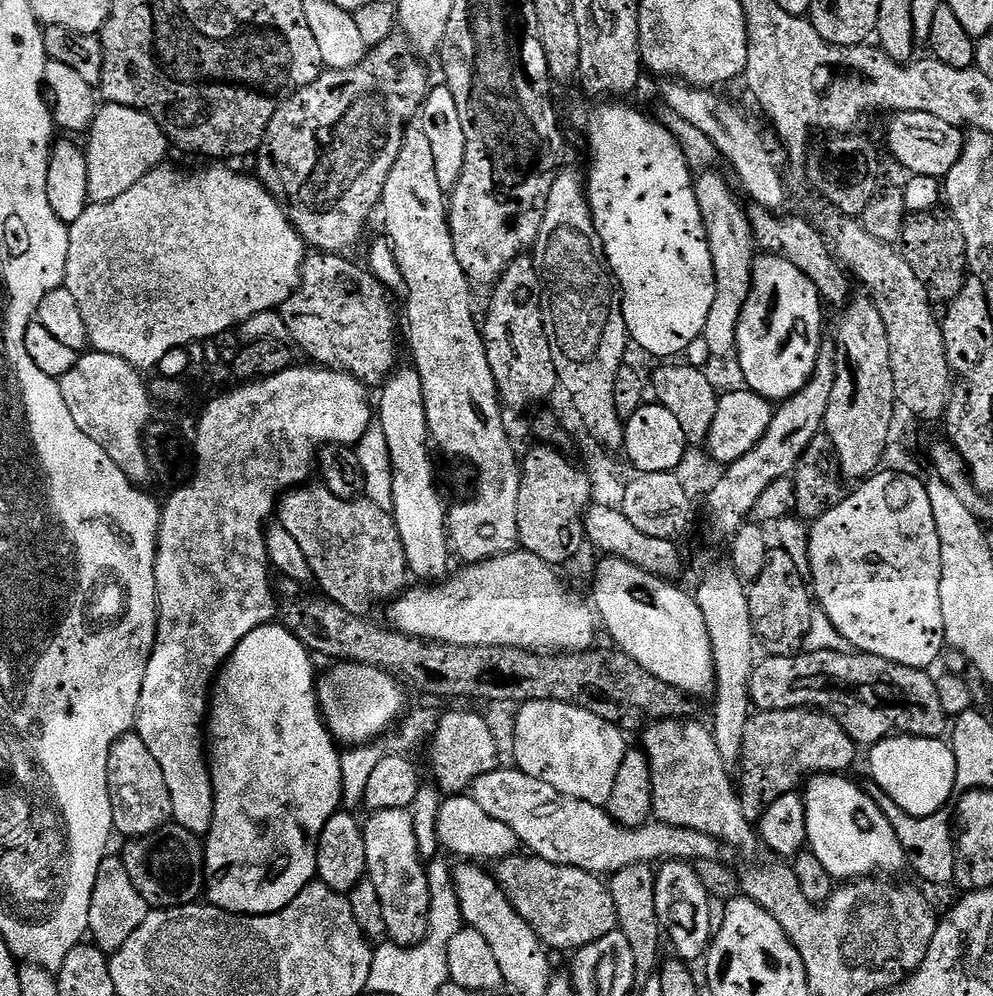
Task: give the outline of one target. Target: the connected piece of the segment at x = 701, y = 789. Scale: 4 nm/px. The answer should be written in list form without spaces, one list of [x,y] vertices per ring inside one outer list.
[[[695,719],[657,720],[643,729],[642,750],[650,762],[654,790],[652,810],[657,821],[686,830],[700,831],[752,860],[762,852],[757,829],[740,809],[740,797],[730,770],[718,754],[711,731]]]

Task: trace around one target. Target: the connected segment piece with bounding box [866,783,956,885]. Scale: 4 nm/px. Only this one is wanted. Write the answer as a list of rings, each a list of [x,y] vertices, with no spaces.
[[[869,783],[866,791],[868,797],[878,806],[878,810],[882,810],[882,814],[886,814],[886,822],[890,822],[890,826],[894,826],[894,834],[898,838],[898,842],[904,851],[904,859],[907,867],[909,869],[912,867],[928,884],[951,885],[956,879],[956,842],[954,839],[953,813],[948,810],[941,810],[932,816],[911,816],[903,812],[876,784]]]

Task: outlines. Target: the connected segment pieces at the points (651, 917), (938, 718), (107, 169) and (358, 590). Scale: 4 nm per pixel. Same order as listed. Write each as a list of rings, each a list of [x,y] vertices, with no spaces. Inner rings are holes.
[[[638,864],[622,869],[610,880],[618,930],[626,934],[626,942],[630,942],[630,951],[634,953],[636,975],[640,978],[651,977],[662,960],[662,955],[660,956],[662,925],[658,918],[658,906],[656,905],[657,875],[655,867]]]
[[[808,652],[795,656],[765,655],[748,683],[748,698],[756,712],[778,710],[819,710],[833,716],[860,746],[871,746],[891,736],[921,736],[927,740],[943,737],[950,728],[950,718],[942,710],[936,681],[927,671],[890,662],[886,658],[867,656],[864,652]]]
[[[107,102],[96,109],[92,127],[86,133],[86,186],[91,203],[114,202],[121,194],[126,194],[134,182],[142,182],[146,174],[165,163],[164,155],[170,152],[168,139],[163,130],[142,110],[130,106],[118,106]]]
[[[312,482],[281,495],[278,501],[278,524],[285,528],[290,538],[294,538],[294,542],[298,542],[302,554],[306,554],[313,581],[317,585],[320,583],[319,591],[345,608],[351,616],[367,617],[371,608],[378,607],[383,600],[395,600],[409,583],[407,558],[404,556],[402,538],[393,520],[393,513],[379,509],[370,499],[343,500],[330,494],[328,488]]]

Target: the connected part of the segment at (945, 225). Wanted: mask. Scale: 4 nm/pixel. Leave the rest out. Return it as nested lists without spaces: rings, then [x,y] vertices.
[[[944,210],[913,212],[904,221],[904,232],[899,243],[904,260],[910,262],[910,270],[914,270],[918,282],[922,282],[928,291],[929,301],[936,306],[951,304],[970,276],[968,260],[964,256],[962,230],[956,219]]]

